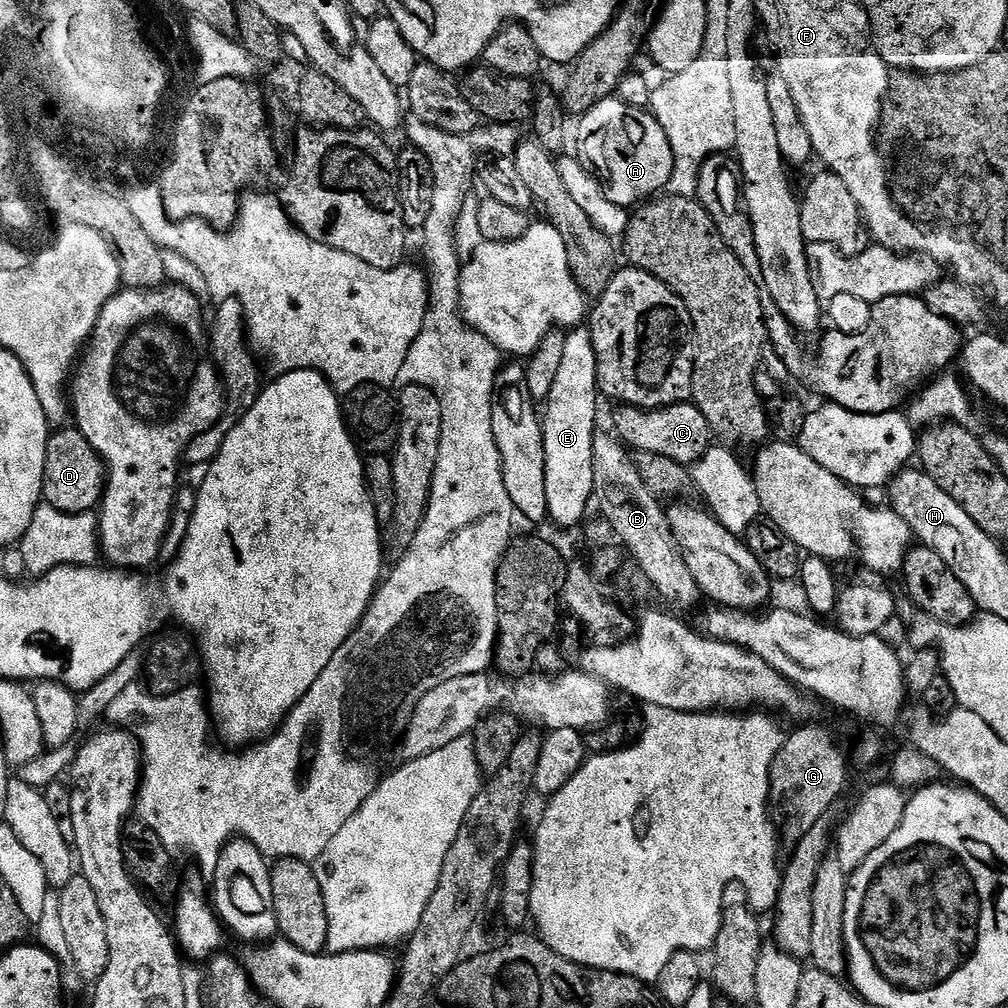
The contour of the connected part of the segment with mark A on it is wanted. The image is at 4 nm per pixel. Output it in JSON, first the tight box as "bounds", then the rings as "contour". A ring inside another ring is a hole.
{"bounds":[572,96,672,208],"contour":[[[611,96],[596,103],[590,111],[584,113],[577,124],[578,128],[572,134],[572,154],[587,172],[595,175],[601,182],[606,198],[614,205],[632,208],[665,189],[672,166],[671,148],[658,121],[649,111],[631,107],[622,103],[619,97]]]}

